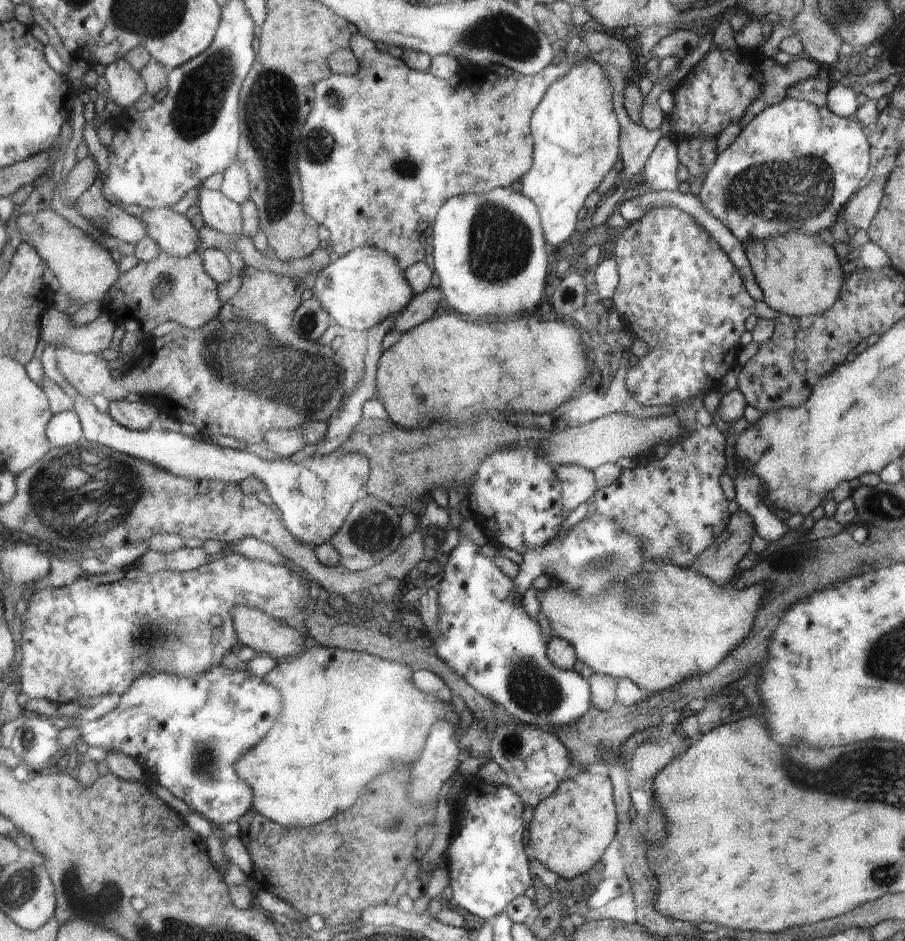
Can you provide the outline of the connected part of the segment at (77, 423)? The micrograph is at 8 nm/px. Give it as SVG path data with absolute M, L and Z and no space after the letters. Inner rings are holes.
M75 410L58 414L52 419L52 424L49 424L48 436L56 446L70 446L85 440L80 415Z

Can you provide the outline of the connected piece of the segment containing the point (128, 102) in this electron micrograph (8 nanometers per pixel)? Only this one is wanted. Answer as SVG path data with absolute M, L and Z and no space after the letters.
M126 58L107 65L106 78L110 86L108 97L122 109L134 107L147 92L147 80Z

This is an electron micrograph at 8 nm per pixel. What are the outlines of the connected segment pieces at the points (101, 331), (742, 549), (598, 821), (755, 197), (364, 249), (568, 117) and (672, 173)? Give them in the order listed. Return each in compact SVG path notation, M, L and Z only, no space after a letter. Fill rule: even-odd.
M54 308L43 313L41 320L42 338L58 347L68 347L83 353L98 354L112 346L117 325L109 310L103 310L95 321L74 326L70 315Z
M739 509L732 513L730 525L707 548L699 559L702 575L711 578L717 585L730 584L738 562L750 552L750 543L755 534L755 524L750 513Z
M581 770L571 779L563 780L548 799L534 807L529 826L529 848L534 856L549 870L556 872L560 880L570 880L589 871L598 861L610 842L616 840L616 809L612 802L612 784L606 775Z
M785 96L778 104L769 106L759 112L740 132L737 138L722 153L717 154L713 167L707 172L707 177L703 182L703 188L697 196L702 204L712 213L720 222L723 222L732 234L737 236L742 244L759 242L760 239L772 239L776 234L784 234L788 231L804 231L806 234L814 235L818 230L826 230L830 226L835 226L839 219L836 214L842 211L842 206L846 206L846 202L850 202L853 198L852 194L860 188L860 180L866 177L868 172L868 143L866 136L858 124L856 115L848 118L838 116L831 109L826 107L818 108L815 104L808 101L790 99Z
M364 245L319 268L313 294L340 329L364 332L392 315L398 316L411 302L413 290L390 253Z
M588 56L576 61L566 76L555 80L550 90L544 95L544 104L540 104L540 112L532 116L532 136L536 136L536 164L532 164L532 172L522 180L524 196L532 198L552 249L570 238L576 230L576 216L584 206L584 200L590 192L597 190L603 178L614 169L620 154L620 126L613 107L613 88L605 70Z
M662 137L646 161L642 172L642 176L645 180L642 183L644 183L645 188L648 188L650 191L679 190L683 187L678 183L677 180L678 165L679 158L675 139Z

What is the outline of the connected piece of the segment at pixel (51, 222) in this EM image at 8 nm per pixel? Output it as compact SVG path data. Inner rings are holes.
M52 209L20 215L19 229L24 241L37 248L45 264L59 280L60 290L69 294L75 303L84 306L92 300L102 302L121 278L119 262L112 258L112 254L90 234Z

